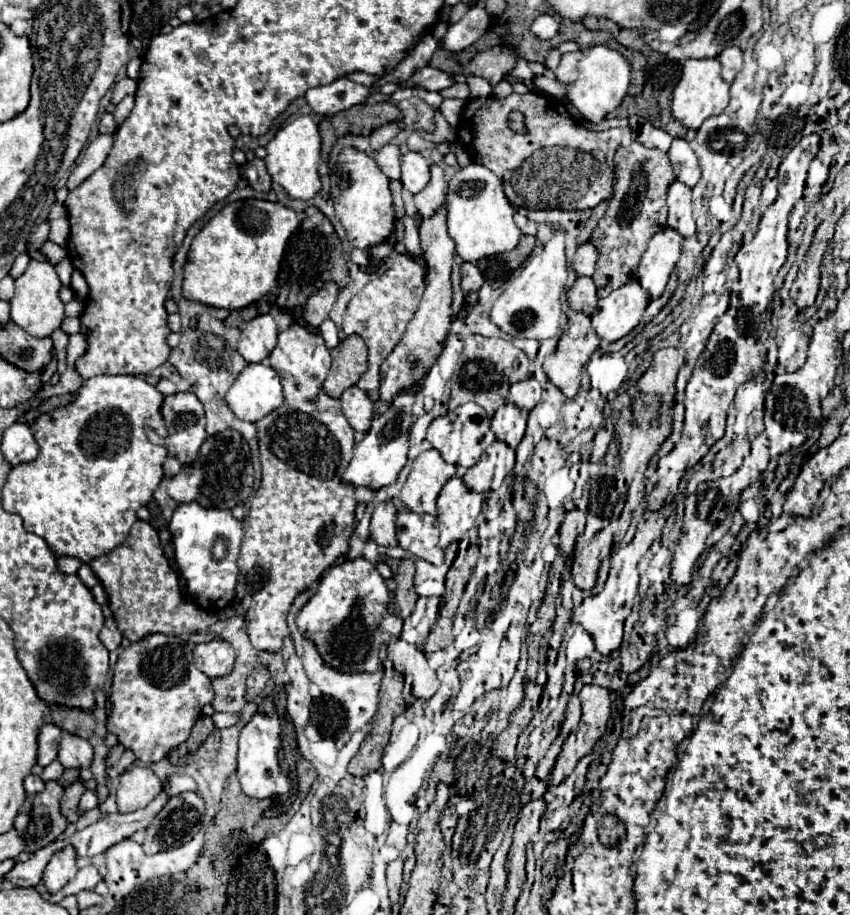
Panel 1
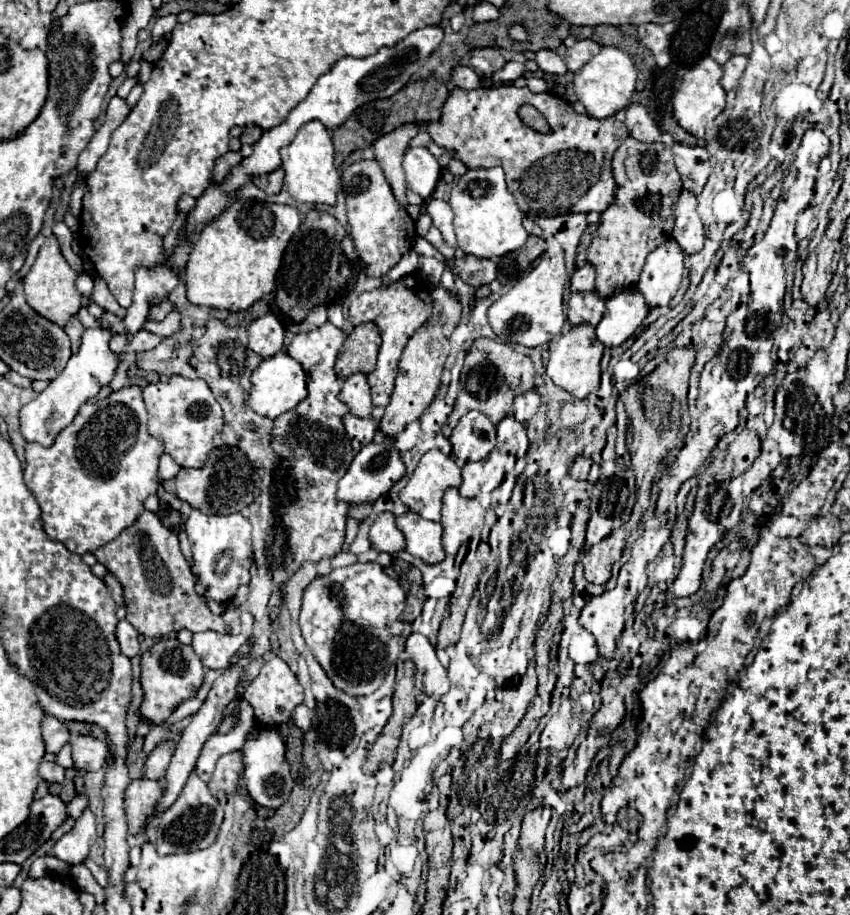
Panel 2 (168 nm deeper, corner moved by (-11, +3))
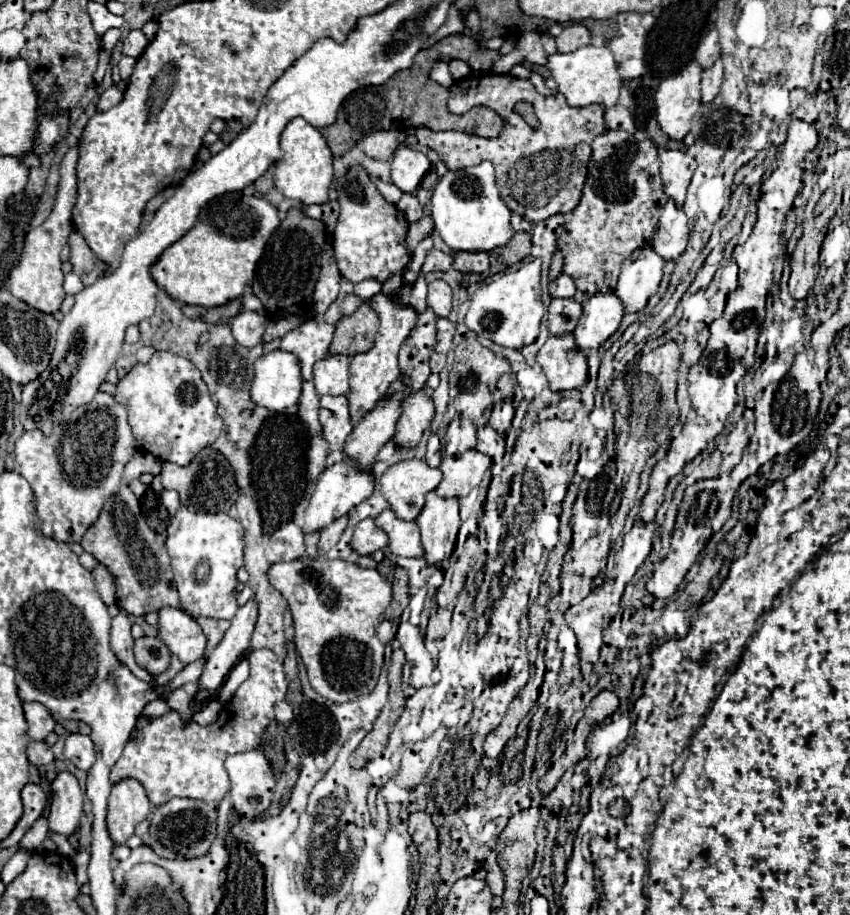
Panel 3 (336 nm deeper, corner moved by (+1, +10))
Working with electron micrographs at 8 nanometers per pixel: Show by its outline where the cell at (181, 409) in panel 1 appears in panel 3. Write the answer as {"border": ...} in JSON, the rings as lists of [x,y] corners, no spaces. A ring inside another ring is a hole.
{"border":[[[156,351],[148,365],[134,365],[132,371],[128,371],[126,377],[118,383],[114,397],[118,403],[128,405],[128,423],[132,427],[138,449],[144,449],[162,461],[188,465],[204,447],[212,445],[222,431],[222,419],[216,413],[216,405],[208,393],[206,383],[200,377],[200,371],[188,359],[172,355],[168,351]]]}

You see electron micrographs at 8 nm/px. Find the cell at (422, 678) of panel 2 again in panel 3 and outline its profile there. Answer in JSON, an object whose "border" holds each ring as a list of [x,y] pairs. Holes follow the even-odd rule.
{"border":[[[404,621],[398,627],[396,639],[400,641],[406,657],[402,674],[403,683],[414,687],[414,689],[432,685],[434,661],[424,647],[424,637],[422,637],[420,629],[414,627],[412,623]]]}

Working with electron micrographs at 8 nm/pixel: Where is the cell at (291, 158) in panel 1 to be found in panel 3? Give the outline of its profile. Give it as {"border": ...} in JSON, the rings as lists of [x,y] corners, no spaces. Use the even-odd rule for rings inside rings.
{"border":[[[292,119],[280,137],[280,149],[284,151],[282,159],[276,161],[274,185],[286,197],[302,201],[304,205],[322,205],[328,203],[328,189],[332,183],[332,153],[318,129],[308,125],[304,119]]]}

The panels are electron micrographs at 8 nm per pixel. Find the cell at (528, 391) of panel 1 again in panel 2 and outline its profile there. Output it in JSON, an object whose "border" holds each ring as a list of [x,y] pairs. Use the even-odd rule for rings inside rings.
{"border":[[[530,390],[528,394],[520,394],[520,398],[516,398],[514,402],[514,408],[512,408],[512,416],[518,420],[518,422],[528,422],[536,410],[540,406],[540,396],[536,390]]]}

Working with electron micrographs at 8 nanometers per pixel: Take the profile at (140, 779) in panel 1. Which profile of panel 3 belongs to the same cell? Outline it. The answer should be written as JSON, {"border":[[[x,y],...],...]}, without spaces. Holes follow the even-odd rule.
{"border":[[[122,779],[114,783],[108,799],[108,833],[116,845],[122,845],[128,837],[134,835],[134,829],[140,821],[148,817],[152,805],[148,795],[138,779]]]}

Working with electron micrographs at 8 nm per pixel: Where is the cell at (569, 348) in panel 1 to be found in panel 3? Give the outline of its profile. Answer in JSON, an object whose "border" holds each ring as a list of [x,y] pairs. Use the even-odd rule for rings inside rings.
{"border":[[[550,335],[536,353],[536,361],[548,377],[552,391],[578,389],[588,379],[588,363],[584,351],[576,347],[574,335]]]}

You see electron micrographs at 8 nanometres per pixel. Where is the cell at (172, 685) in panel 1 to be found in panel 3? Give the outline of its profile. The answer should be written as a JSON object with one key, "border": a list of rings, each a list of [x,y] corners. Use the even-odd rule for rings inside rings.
{"border":[[[142,637],[136,639],[134,645],[134,657],[136,663],[146,669],[152,677],[162,675],[170,667],[170,651],[164,647],[164,641],[160,637]]]}

